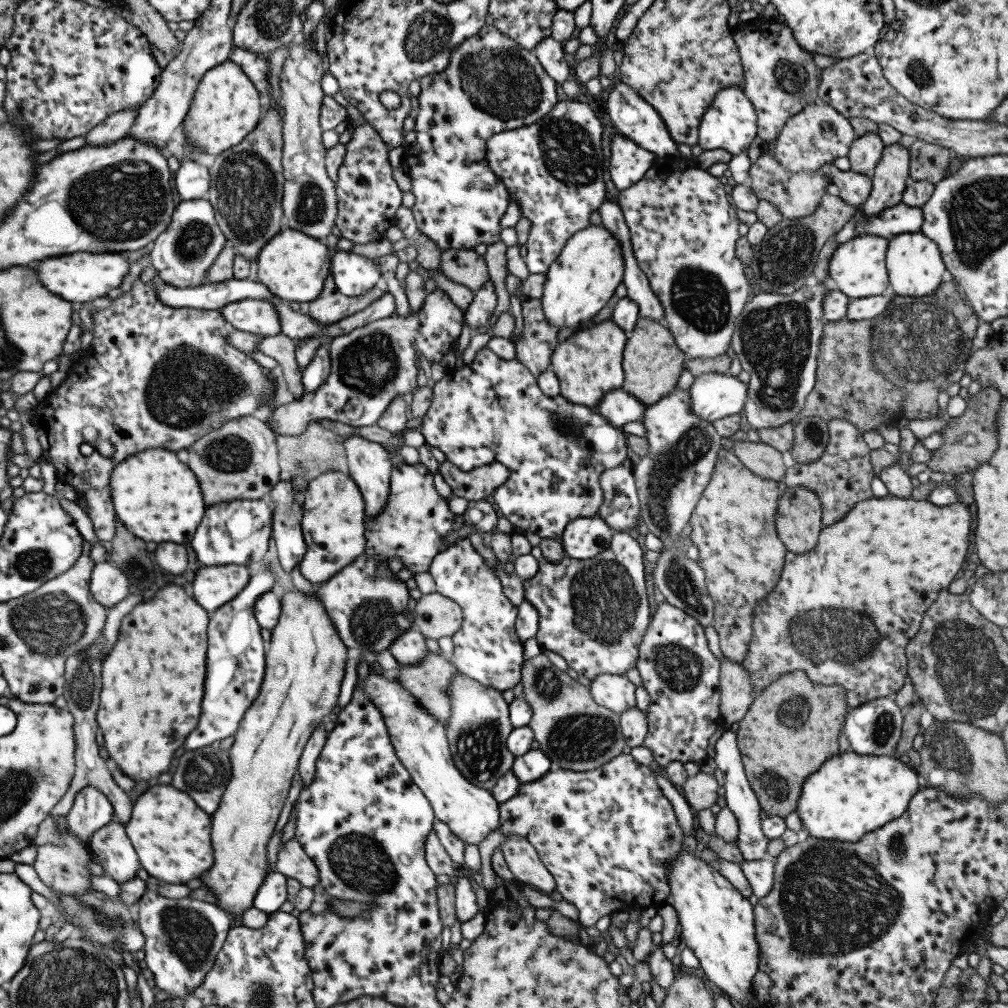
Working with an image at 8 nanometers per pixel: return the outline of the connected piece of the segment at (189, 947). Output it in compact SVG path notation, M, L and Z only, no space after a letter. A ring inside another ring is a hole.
M145 890L138 898L136 925L144 936L143 958L147 970L152 972L152 985L168 994L169 999L183 998L201 984L203 977L213 966L217 951L221 948L227 931L230 929L230 915L216 904L183 897L166 898L158 893Z

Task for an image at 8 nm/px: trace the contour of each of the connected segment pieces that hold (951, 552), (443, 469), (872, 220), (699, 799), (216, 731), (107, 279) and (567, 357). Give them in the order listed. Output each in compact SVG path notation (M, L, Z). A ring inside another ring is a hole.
M892 495L881 498L872 496L870 499L855 503L843 515L842 520L821 526L817 544L815 544L815 548L811 552L807 552L807 554L793 554L793 552L786 551L787 554L784 556L777 584L763 598L757 599L755 603L749 652L745 654L745 658L742 658L740 662L741 668L749 673L749 683L753 687L753 695L759 694L769 683L777 681L781 675L801 670L801 673L804 673L809 681L817 685L841 686L846 691L846 705L849 709L876 698L892 697L903 686L903 680L906 677L905 646L917 634L921 626L921 618L923 618L925 610L932 605L937 593L941 589L947 588L949 583L956 578L960 567L964 564L963 558L965 558L965 552L967 552L967 546L969 546L969 533L971 532L969 510L958 501L939 507L926 500L913 500L910 496L907 498L899 498Z
M445 460L439 463L437 471L450 486L452 496L465 500L481 500L491 495L508 477L508 470L495 461L463 472Z
M899 203L891 209L881 210L872 217L861 215L855 223L854 236L880 236L890 238L901 233L914 233L920 230L922 223L921 208L911 208Z
M699 771L694 776L689 777L681 786L685 802L693 810L703 810L709 808L717 800L716 775L710 775Z
M266 566L262 572L251 575L248 583L231 601L208 616L207 670L205 670L205 694L201 702L201 716L193 732L187 734L181 748L193 751L233 736L240 725L243 713L257 698L264 674L264 653L260 627L253 615L254 600L274 585L274 574Z
M73 253L37 262L35 276L49 292L59 295L67 302L91 302L106 296L111 288L117 288L128 274L129 264L124 254L111 253Z
M611 318L591 324L575 331L564 341L557 343L550 356L550 370L555 373L559 395L571 404L579 404L595 410L606 392L619 389L622 385L622 352L627 335Z

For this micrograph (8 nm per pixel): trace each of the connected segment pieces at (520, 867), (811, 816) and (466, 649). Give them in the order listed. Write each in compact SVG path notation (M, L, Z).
M507 835L500 849L507 868L518 883L528 885L541 894L555 890L553 875L543 866L528 840Z
M843 752L829 758L803 782L796 814L804 826L802 834L839 842L857 842L869 831L905 812L913 794L922 787L916 769L905 759L891 756L863 756Z
M467 537L433 555L427 572L435 583L435 593L450 598L462 612L461 626L453 634L453 652L448 661L466 678L497 691L513 689L519 683L523 662L522 643L515 634L517 608L502 591L493 569L473 549Z

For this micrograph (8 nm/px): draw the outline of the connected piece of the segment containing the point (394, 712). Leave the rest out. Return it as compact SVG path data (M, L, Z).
M371 667L365 682L361 684L362 692L373 703L373 706L381 713L385 730L391 747L395 751L395 757L405 767L410 774L413 784L421 790L425 798L429 801L434 818L437 821L444 822L449 830L463 844L477 844L481 842L491 830L499 827L499 803L491 796L488 790L473 786L468 780L465 780L458 773L456 766L453 764L451 754L449 753L449 744L444 735L444 726L432 715L429 714L416 700L409 691L401 688L399 682L387 676L379 676Z

